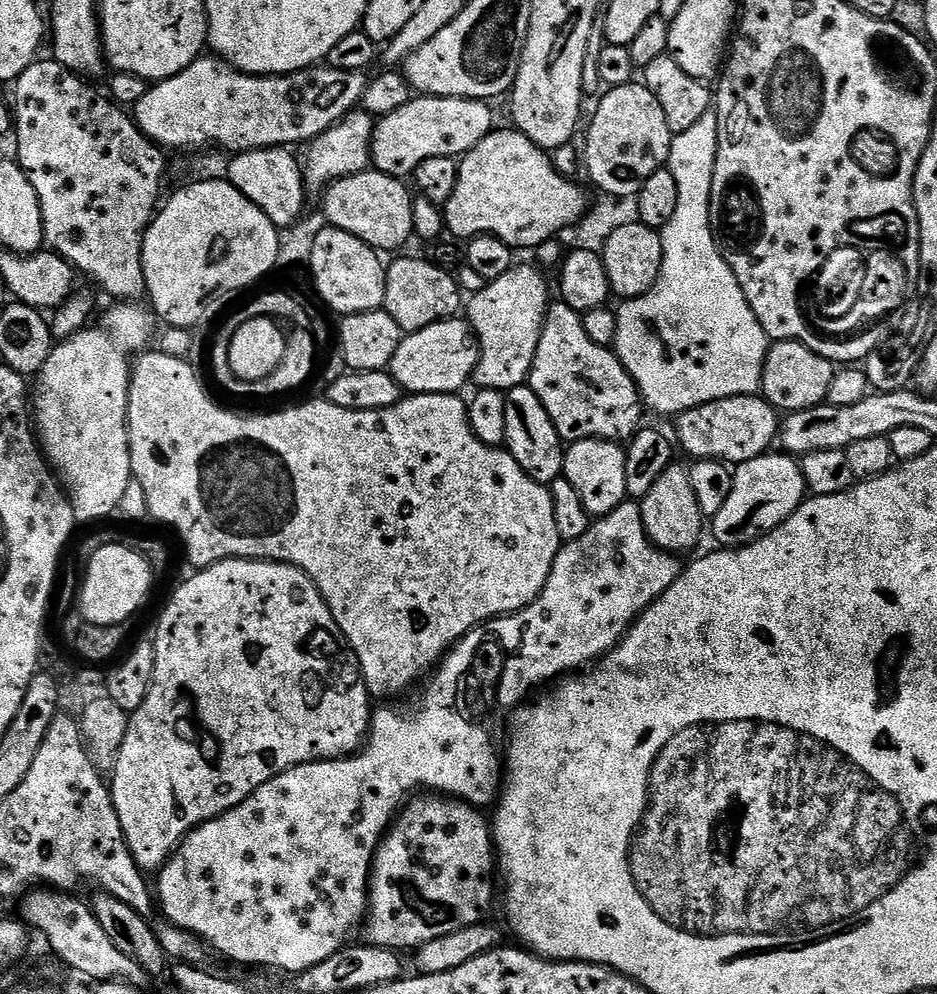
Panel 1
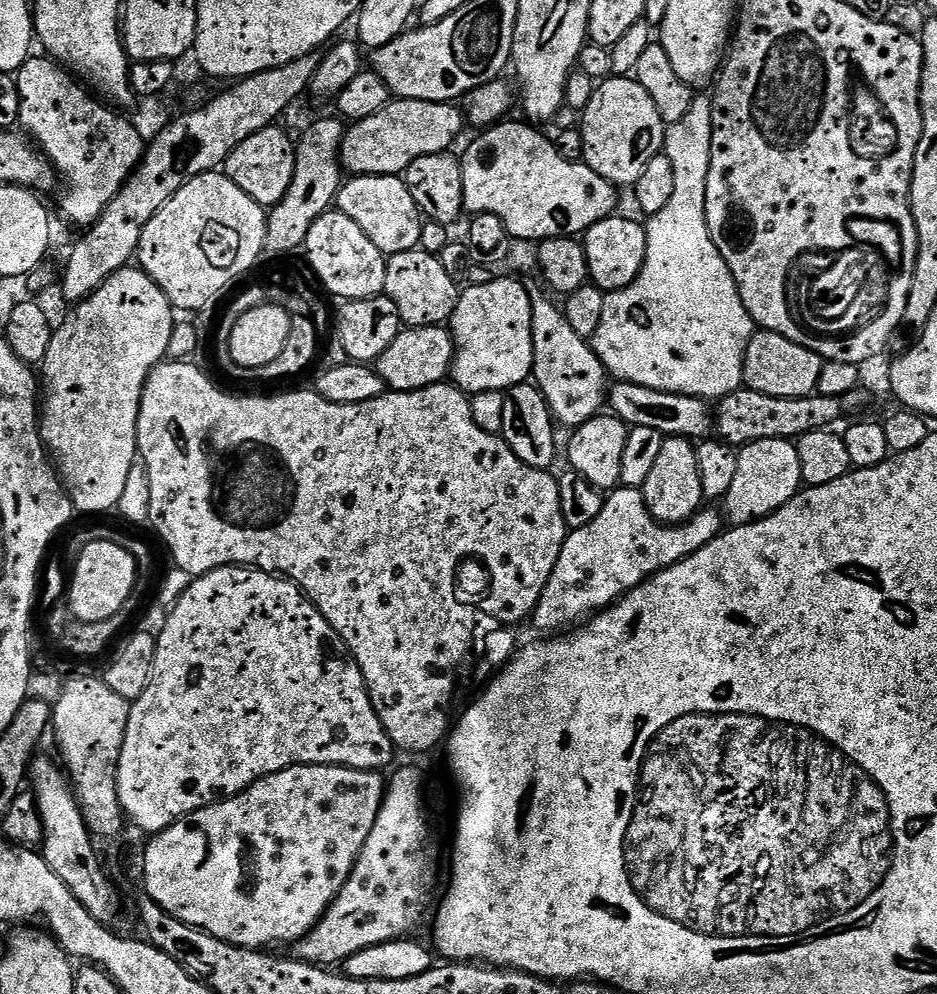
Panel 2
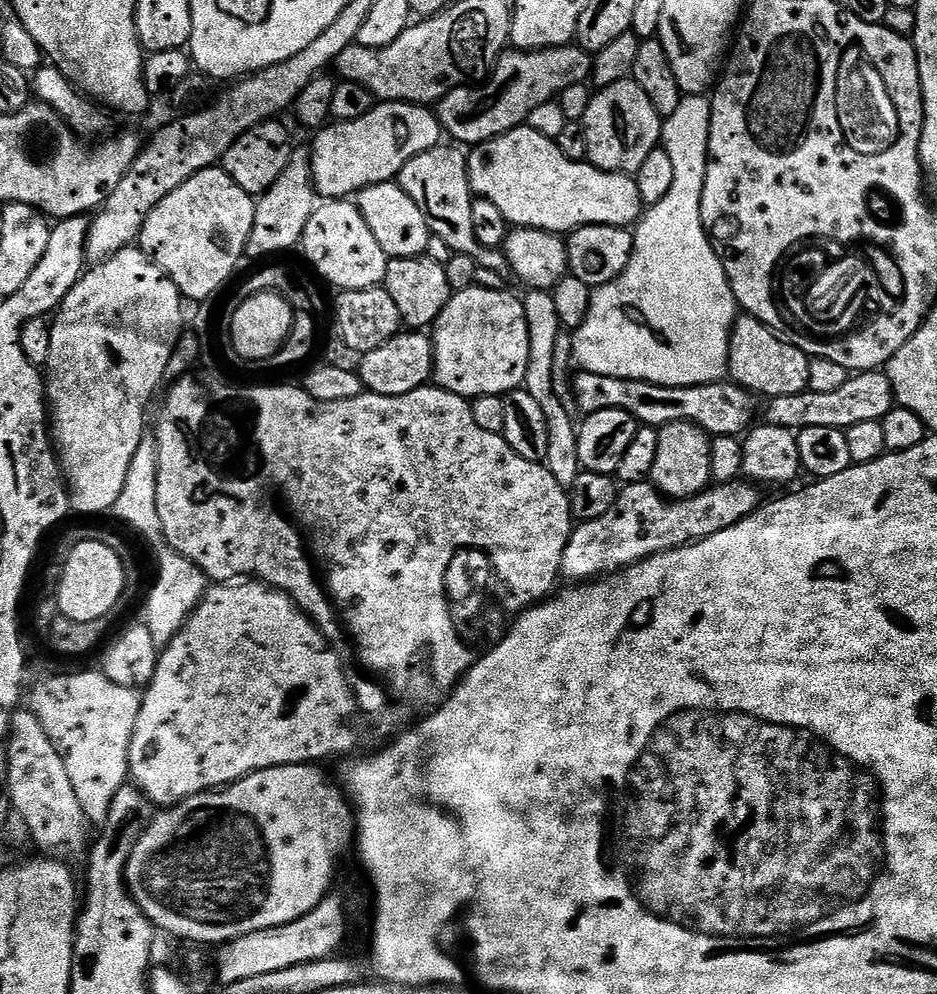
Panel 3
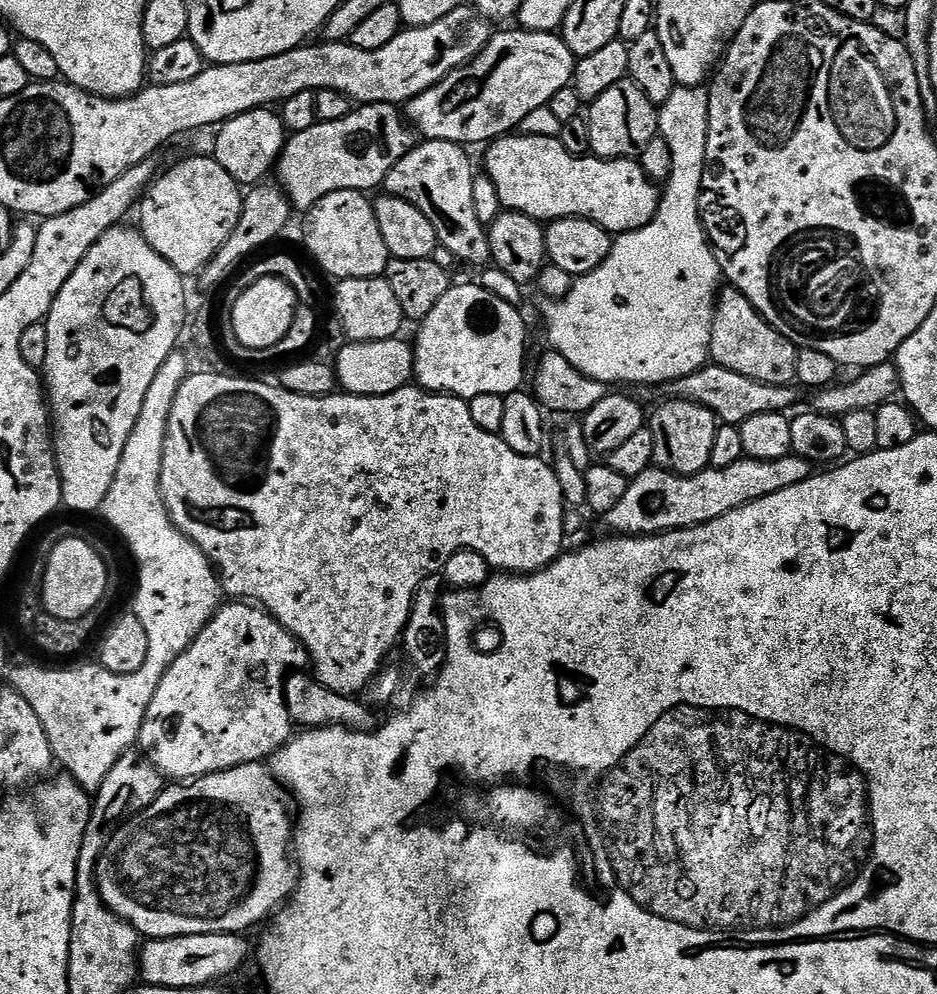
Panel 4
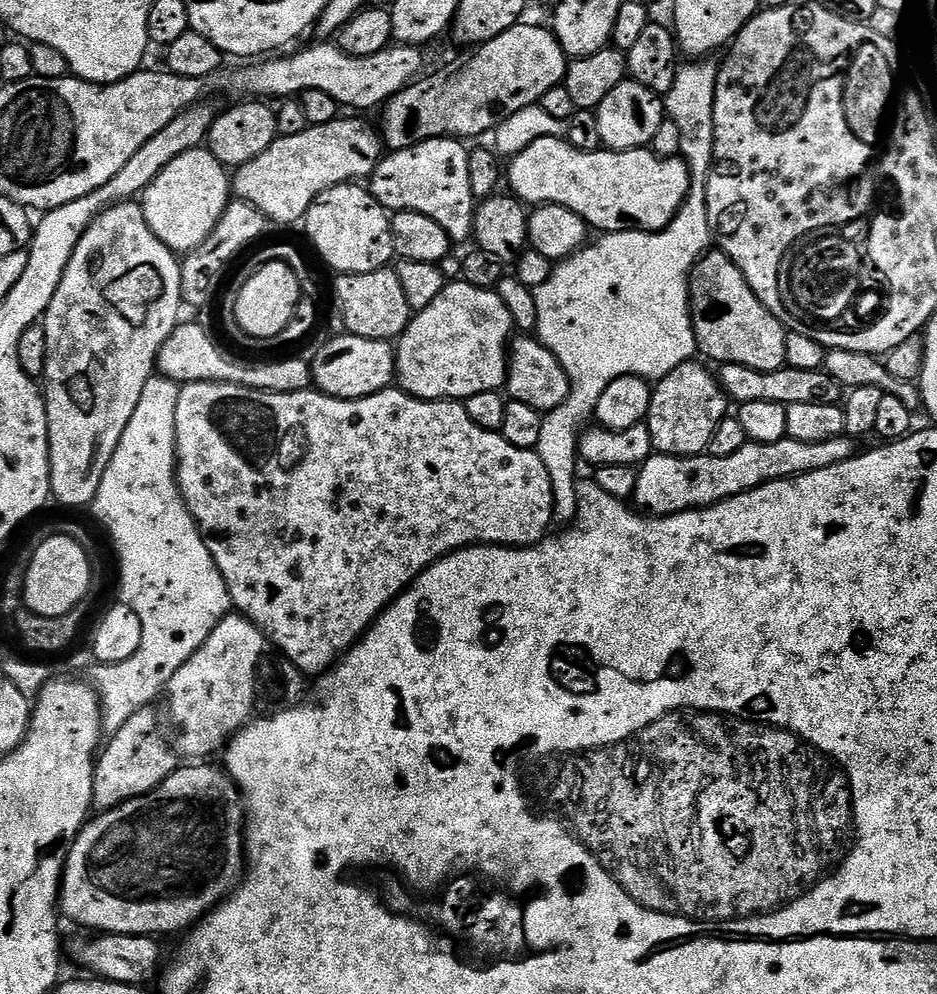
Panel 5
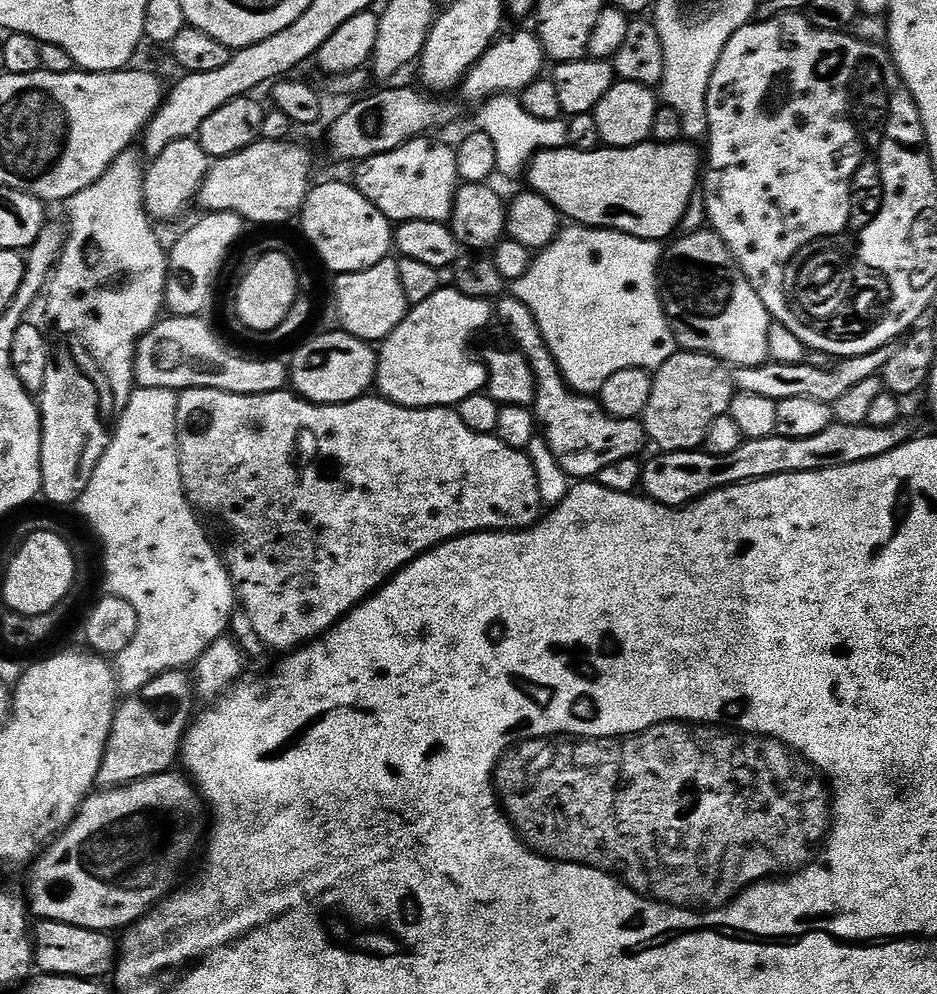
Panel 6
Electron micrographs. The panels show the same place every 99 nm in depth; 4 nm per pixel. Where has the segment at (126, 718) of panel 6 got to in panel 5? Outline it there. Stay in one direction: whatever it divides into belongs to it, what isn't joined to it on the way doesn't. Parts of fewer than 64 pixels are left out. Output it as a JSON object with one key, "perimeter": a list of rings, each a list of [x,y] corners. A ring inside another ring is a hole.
{"perimeter":[[[152,706],[138,710],[138,714],[134,714],[126,726],[111,735],[109,740],[112,741],[99,753],[94,770],[92,803],[100,812],[108,812],[111,808],[153,792],[162,782],[166,782],[166,778],[170,778],[170,774],[176,772],[178,753],[166,739],[165,733],[164,736],[160,733],[162,716],[156,710]]]}

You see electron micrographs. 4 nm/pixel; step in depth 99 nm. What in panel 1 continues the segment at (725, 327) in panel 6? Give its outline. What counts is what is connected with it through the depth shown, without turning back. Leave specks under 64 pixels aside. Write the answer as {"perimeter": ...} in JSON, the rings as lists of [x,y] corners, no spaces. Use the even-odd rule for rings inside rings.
{"perimeter":[[[777,340],[769,347],[764,363],[764,383],[762,395],[781,413],[805,412],[807,408],[816,408],[825,403],[834,378],[836,368],[831,360],[814,354],[802,342],[797,340]]]}

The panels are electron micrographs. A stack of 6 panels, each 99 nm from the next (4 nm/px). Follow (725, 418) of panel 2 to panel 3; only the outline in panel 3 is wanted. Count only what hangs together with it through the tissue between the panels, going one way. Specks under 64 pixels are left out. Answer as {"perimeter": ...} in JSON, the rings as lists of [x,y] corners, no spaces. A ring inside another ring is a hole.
{"perimeter":[[[873,370],[871,372],[857,372],[849,375],[848,381],[839,388],[827,394],[817,392],[803,392],[802,394],[790,394],[789,396],[774,396],[767,401],[768,409],[765,410],[763,419],[774,426],[799,430],[810,426],[830,426],[831,428],[849,428],[858,422],[874,422],[886,418],[890,410],[897,407],[896,395],[892,389],[892,383],[887,371]]]}

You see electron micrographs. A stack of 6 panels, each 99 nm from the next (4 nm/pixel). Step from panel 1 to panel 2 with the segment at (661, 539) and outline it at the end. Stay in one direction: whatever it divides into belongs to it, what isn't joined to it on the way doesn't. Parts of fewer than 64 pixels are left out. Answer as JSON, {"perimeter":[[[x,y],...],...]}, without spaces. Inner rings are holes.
{"perimeter":[[[669,436],[664,441],[662,454],[658,454],[658,462],[654,464],[654,470],[650,470],[650,478],[646,478],[642,489],[650,514],[659,524],[682,526],[705,503],[696,449],[697,445],[685,436]]]}

